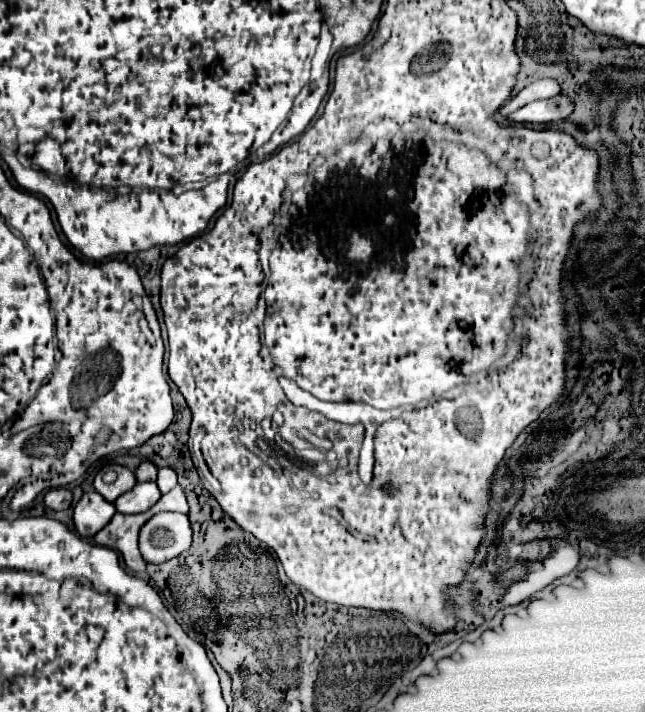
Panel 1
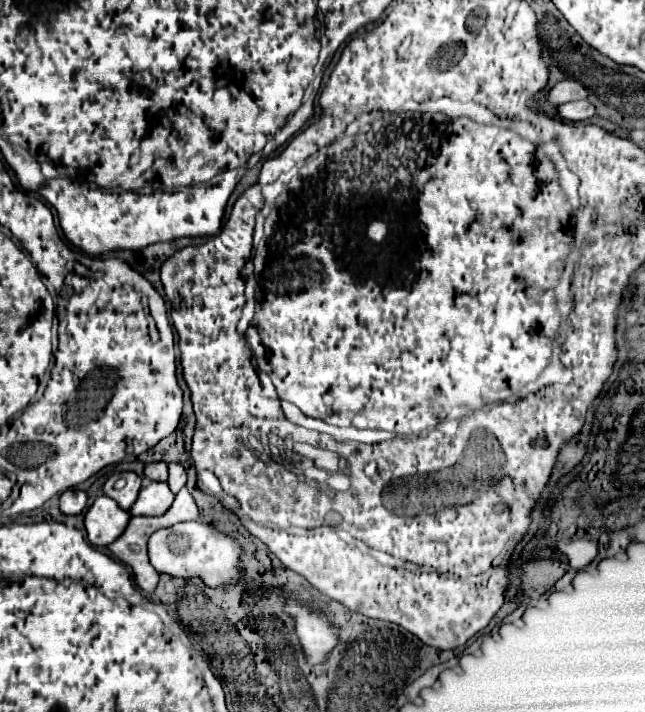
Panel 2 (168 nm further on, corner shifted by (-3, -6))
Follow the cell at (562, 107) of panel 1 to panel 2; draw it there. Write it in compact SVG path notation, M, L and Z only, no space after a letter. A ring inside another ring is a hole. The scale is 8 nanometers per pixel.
M578 100L578 102L568 102L558 106L558 116L568 122L590 120L594 114L596 114L596 108L588 100Z

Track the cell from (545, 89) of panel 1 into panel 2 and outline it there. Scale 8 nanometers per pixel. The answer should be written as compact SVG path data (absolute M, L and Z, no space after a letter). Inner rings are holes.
M562 80L552 88L550 96L552 96L552 104L564 104L572 100L584 100L588 96L588 90L576 80Z

